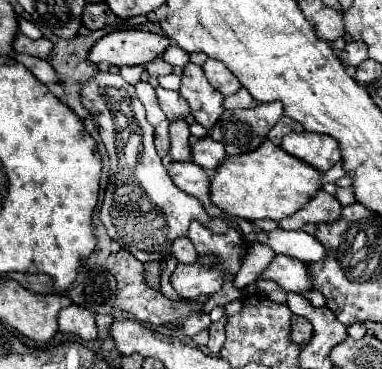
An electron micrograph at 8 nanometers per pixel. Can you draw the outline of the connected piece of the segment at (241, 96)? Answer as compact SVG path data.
M239 88L233 96L225 96L223 98L223 106L227 110L233 110L233 108L251 108L255 106L257 102L251 98L251 94L245 90L245 88Z

